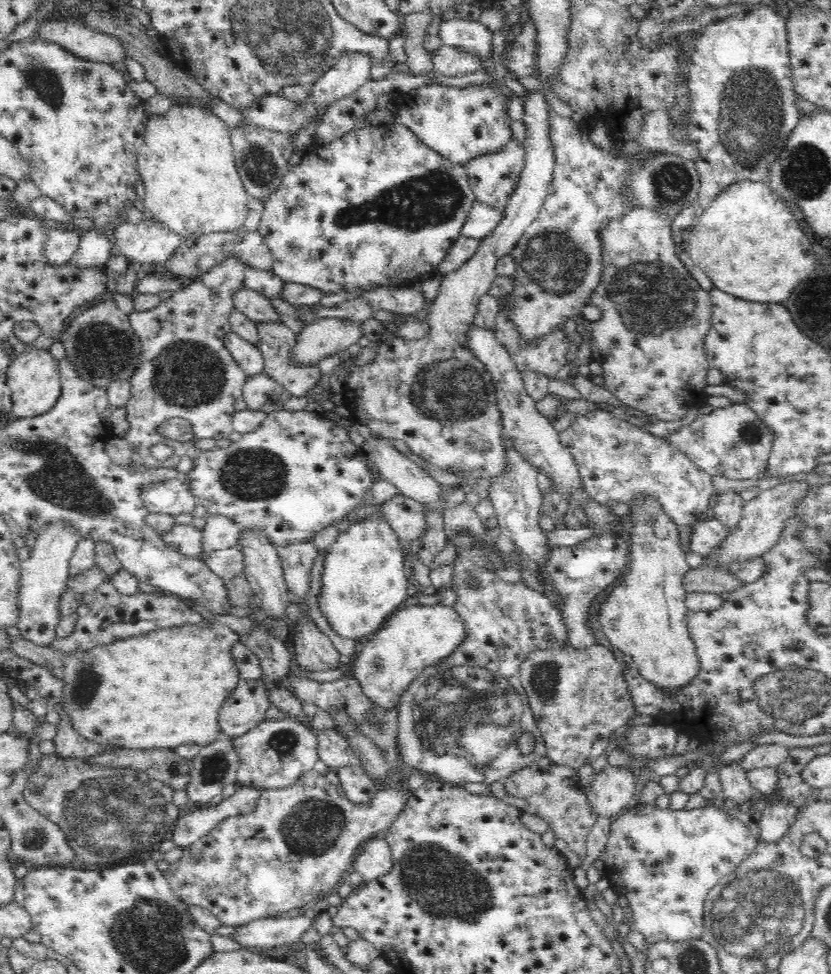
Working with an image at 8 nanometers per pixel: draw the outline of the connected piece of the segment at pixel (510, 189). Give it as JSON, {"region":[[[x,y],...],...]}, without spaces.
{"region":[[[511,141],[499,154],[486,154],[477,157],[474,161],[469,161],[465,166],[468,180],[472,185],[472,190],[478,201],[494,207],[498,210],[504,210],[514,194],[518,180],[526,167],[524,146],[518,141]]]}

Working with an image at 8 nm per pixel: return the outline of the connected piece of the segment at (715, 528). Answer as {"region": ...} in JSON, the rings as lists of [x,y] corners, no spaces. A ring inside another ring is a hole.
{"region":[[[707,516],[693,526],[689,551],[707,558],[710,552],[715,547],[718,547],[726,537],[726,530],[722,523],[715,518]]]}

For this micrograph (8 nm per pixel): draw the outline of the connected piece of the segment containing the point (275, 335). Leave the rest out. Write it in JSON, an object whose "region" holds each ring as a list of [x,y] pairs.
{"region":[[[257,323],[259,349],[264,357],[263,373],[272,378],[292,396],[305,396],[306,391],[320,380],[322,372],[318,365],[294,366],[291,362],[291,348],[295,343],[294,332],[284,323]]]}

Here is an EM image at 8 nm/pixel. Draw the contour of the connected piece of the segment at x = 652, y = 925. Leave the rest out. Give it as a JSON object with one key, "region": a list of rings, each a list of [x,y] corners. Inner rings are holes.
{"region":[[[644,802],[634,803],[628,810],[614,818],[611,822],[611,831],[609,832],[609,839],[607,840],[606,861],[601,867],[603,877],[609,880],[610,887],[620,896],[627,900],[627,908],[630,909],[630,926],[640,931],[646,939],[648,944],[660,941],[670,942],[684,942],[690,939],[700,939],[701,934],[704,932],[704,911],[705,902],[708,891],[721,881],[721,878],[731,875],[737,866],[740,865],[750,854],[756,850],[758,839],[750,833],[746,824],[734,816],[730,816],[726,810],[718,808],[718,806],[704,806],[693,808],[691,810],[672,810],[670,808],[662,810],[656,808],[654,804],[647,804]]]}

